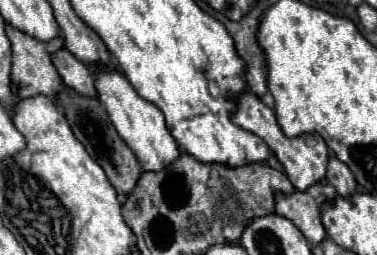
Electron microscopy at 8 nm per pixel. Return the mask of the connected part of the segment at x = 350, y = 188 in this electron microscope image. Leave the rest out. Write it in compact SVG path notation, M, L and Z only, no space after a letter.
M330 156L326 180L328 180L328 184L332 184L336 188L336 192L342 198L350 198L352 194L356 194L356 180L354 180L352 172L348 170L348 166L344 166L344 162L340 162L334 156Z

